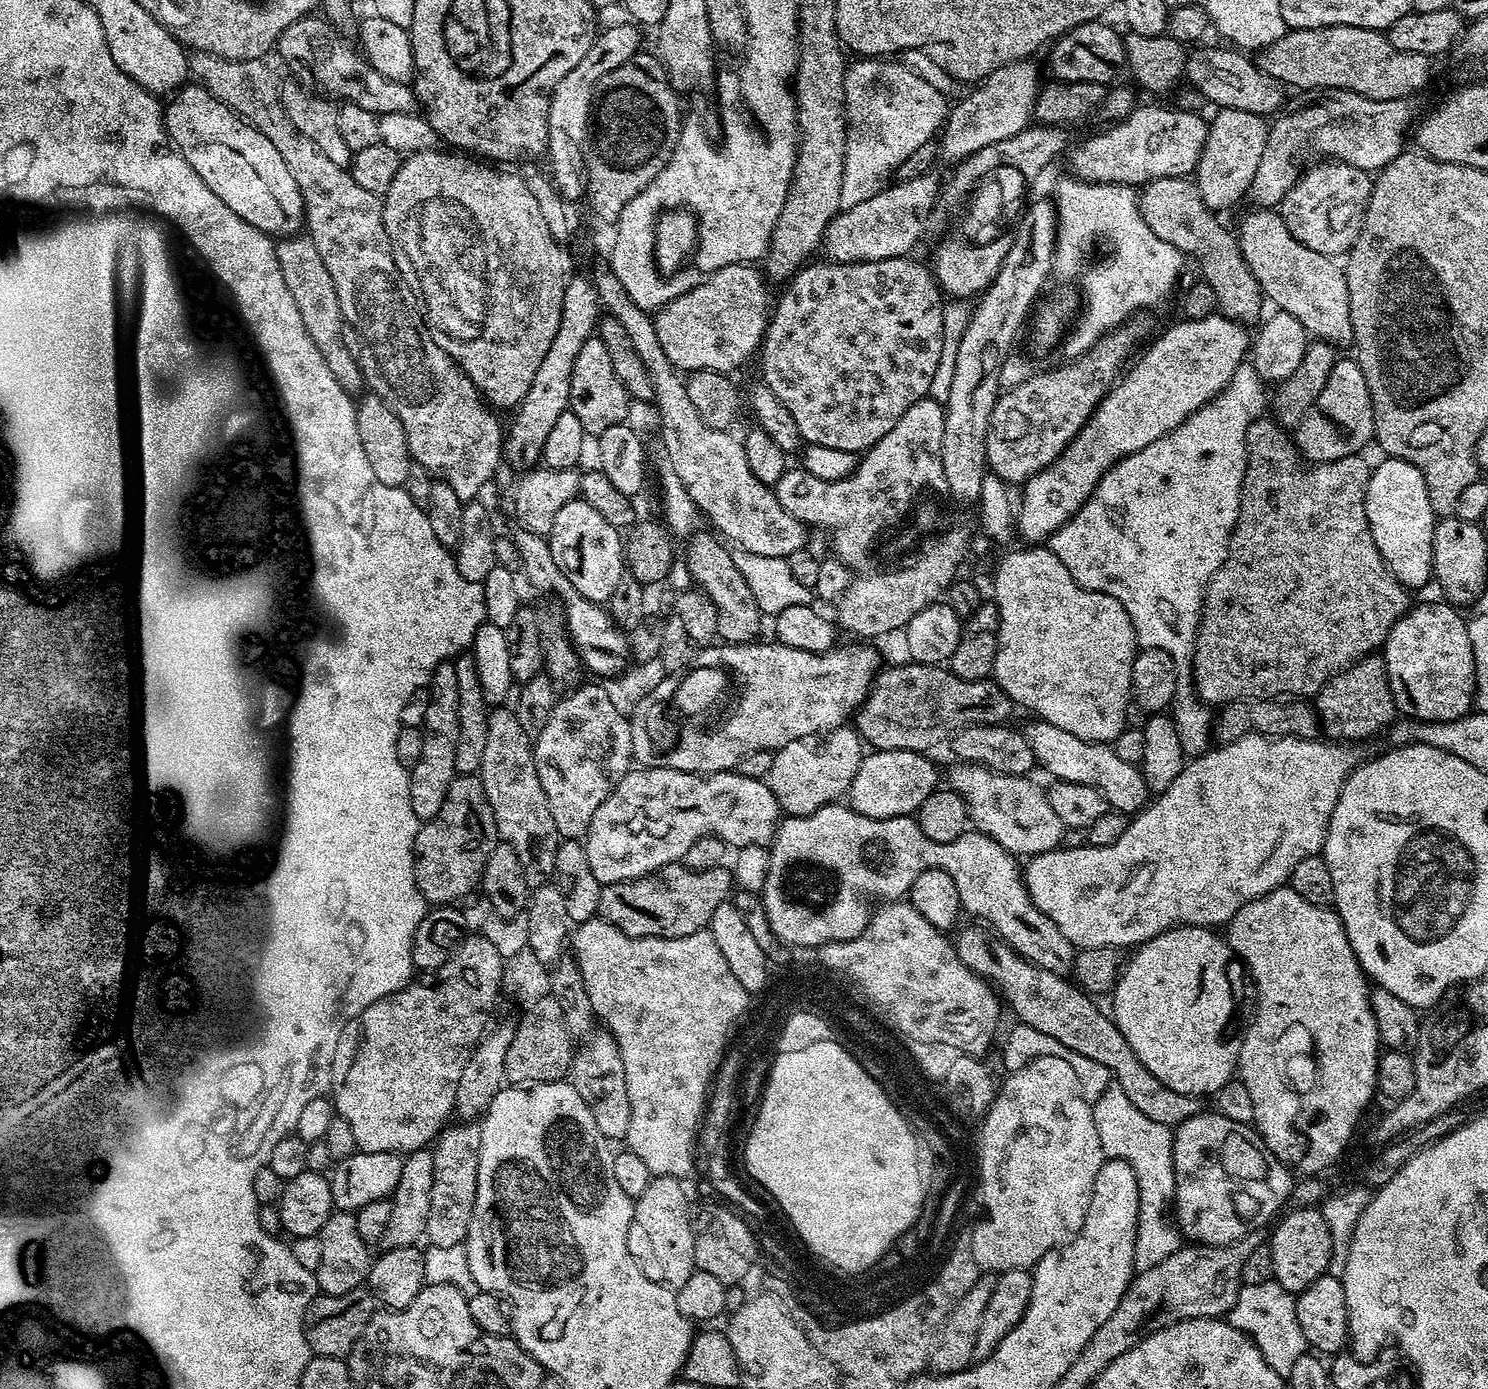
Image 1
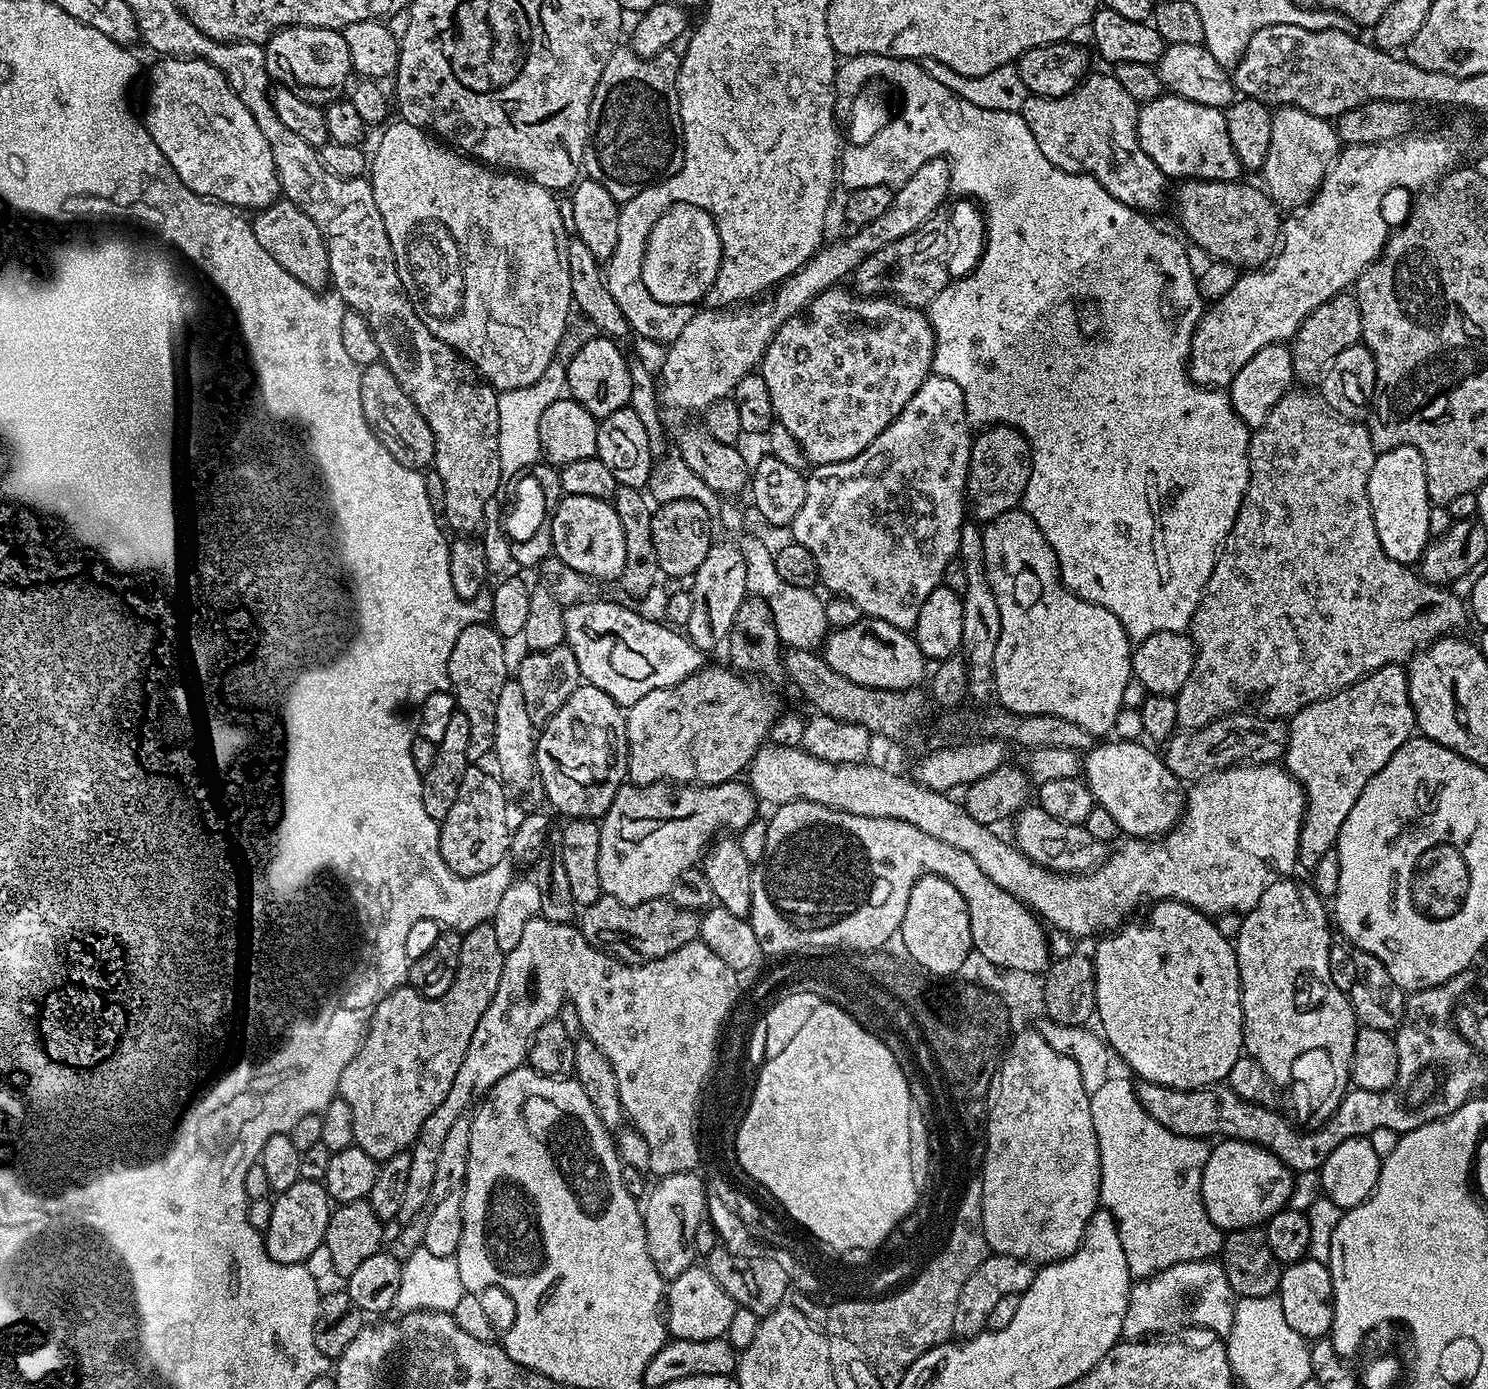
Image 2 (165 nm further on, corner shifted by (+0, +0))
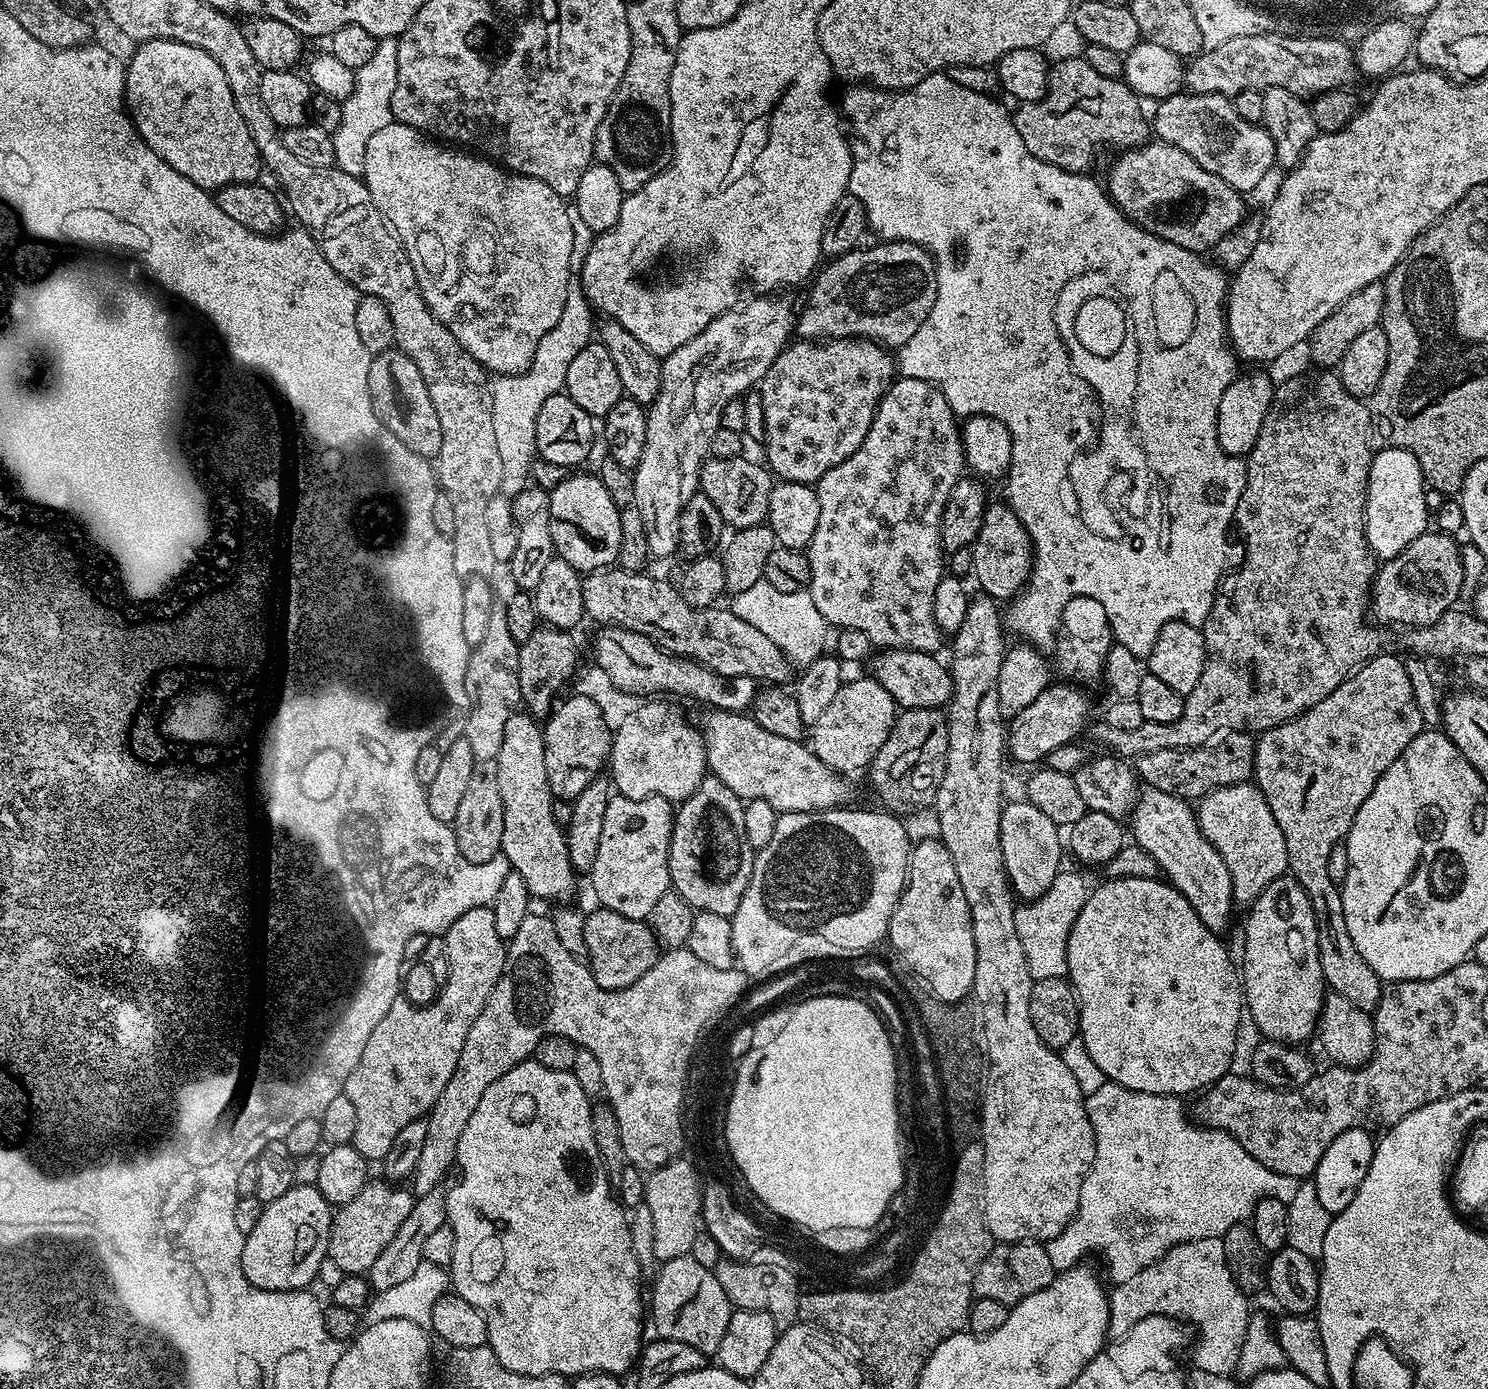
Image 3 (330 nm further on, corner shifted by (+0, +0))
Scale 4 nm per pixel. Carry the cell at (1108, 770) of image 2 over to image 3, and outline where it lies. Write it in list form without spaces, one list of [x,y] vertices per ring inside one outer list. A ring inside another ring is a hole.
[[[1145,787],[1130,813],[1131,820],[1130,836],[1134,843],[1154,858],[1167,883],[1177,888],[1186,902],[1194,906],[1198,918],[1202,918],[1208,929],[1224,934],[1234,909],[1231,874],[1222,854],[1202,834],[1196,821],[1196,808],[1175,792]]]

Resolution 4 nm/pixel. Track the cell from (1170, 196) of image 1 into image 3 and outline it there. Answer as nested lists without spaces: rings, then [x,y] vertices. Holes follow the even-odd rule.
[[[1083,58],[1076,60],[1060,60],[1048,69],[1048,92],[1041,100],[1029,104],[1020,104],[1014,112],[1014,123],[1018,134],[1022,134],[1022,142],[1026,142],[1026,150],[1034,158],[1042,162],[1050,162],[1067,172],[1089,171],[1092,159],[1096,156],[1096,148],[1109,144],[1115,150],[1138,148],[1149,143],[1150,120],[1142,109],[1141,97],[1123,79],[1106,78],[1106,74],[1098,74],[1094,66],[1087,64]]]

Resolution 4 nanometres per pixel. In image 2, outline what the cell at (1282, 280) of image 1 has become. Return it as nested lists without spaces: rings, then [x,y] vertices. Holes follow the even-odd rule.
[[[1185,179],[1174,188],[1176,216],[1183,235],[1202,251],[1209,252],[1212,260],[1224,260],[1240,270],[1256,270],[1267,264],[1277,251],[1282,216],[1263,187],[1242,183]]]

